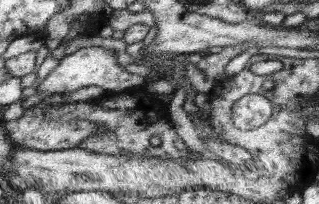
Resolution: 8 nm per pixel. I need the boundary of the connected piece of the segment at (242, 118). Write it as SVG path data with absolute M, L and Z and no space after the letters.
M246 94L233 103L232 120L239 130L253 130L272 115L272 102L260 94Z

